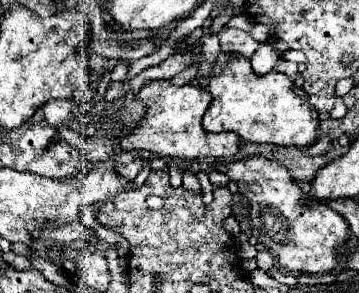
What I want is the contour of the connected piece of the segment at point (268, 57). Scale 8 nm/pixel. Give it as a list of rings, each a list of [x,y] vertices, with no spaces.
[[[262,43],[254,57],[250,57],[250,63],[252,63],[252,69],[258,73],[258,75],[266,75],[268,71],[272,71],[278,63],[282,61],[280,53],[270,45],[270,43]]]

